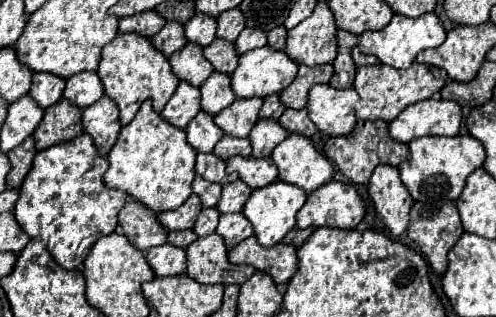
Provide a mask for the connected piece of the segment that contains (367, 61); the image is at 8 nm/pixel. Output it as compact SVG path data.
M355 47L355 49L351 51L351 55L353 55L353 61L355 61L355 65L357 65L357 67L361 67L361 65L375 65L375 63L379 63L379 59L377 59L377 57L361 53L361 51L359 51L359 47Z

